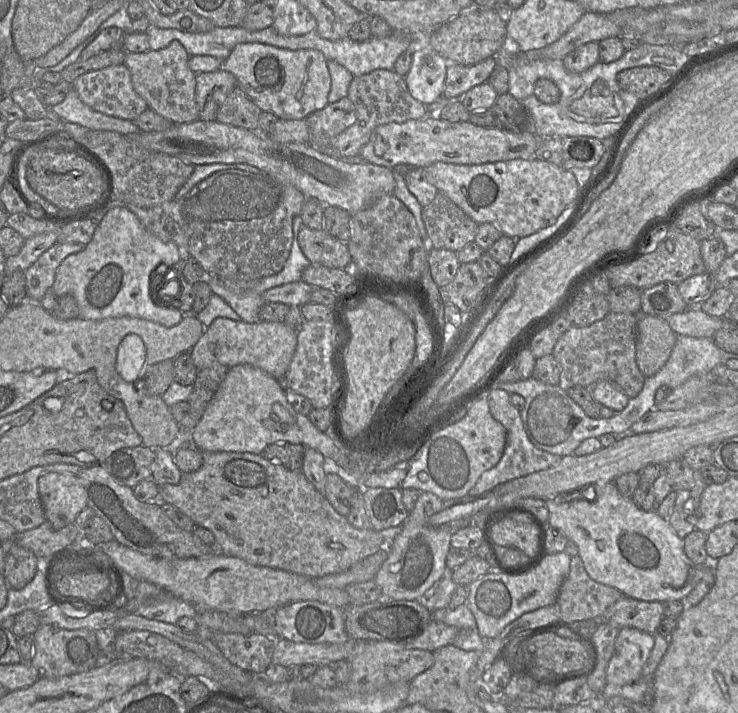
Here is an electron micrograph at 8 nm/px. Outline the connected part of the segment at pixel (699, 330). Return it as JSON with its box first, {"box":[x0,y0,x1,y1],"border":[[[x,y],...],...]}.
{"box":[664,309,722,338],"border":[[[686,309],[684,312],[664,318],[678,336],[712,338],[722,326],[722,317],[706,314],[701,309]]]}

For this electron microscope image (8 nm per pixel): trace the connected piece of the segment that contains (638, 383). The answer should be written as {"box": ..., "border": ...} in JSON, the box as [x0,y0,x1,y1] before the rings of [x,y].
{"box":[552,312,646,398],"border":[[[610,312],[600,321],[586,327],[572,326],[555,344],[552,355],[563,372],[565,388],[592,388],[598,381],[609,381],[629,398],[643,389],[646,377],[636,361],[638,317],[634,314]]]}

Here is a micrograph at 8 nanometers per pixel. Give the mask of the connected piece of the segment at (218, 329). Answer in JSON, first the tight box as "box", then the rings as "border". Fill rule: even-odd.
{"box":[190,318,298,377],"border":[[[216,318],[205,329],[198,342],[190,350],[191,358],[200,369],[222,364],[232,367],[238,364],[256,366],[272,377],[284,377],[289,369],[298,342],[298,331],[288,327],[283,322],[260,321],[248,323],[229,318]]]}

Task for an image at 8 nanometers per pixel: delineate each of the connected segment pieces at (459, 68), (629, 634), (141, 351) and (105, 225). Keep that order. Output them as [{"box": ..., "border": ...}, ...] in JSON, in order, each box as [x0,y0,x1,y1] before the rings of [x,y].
[{"box":[442,56,495,98],"border":[[[495,56],[472,65],[462,65],[447,60],[447,72],[442,96],[458,98],[475,86],[487,82],[495,67]]]},{"box":[606,628,655,686],"border":[[[621,628],[606,669],[607,683],[618,686],[640,679],[655,643],[654,635],[636,628]]]},{"box":[116,334,146,382],"border":[[[137,334],[126,335],[117,349],[116,369],[120,376],[134,382],[144,366],[146,359],[146,347]]]},{"box":[51,207,184,327],"border":[[[121,207],[110,209],[97,226],[92,240],[78,253],[67,256],[56,271],[51,290],[57,297],[72,295],[79,307],[79,317],[97,320],[113,317],[132,316],[150,320],[166,327],[177,325],[184,313],[170,305],[161,303],[157,289],[167,276],[171,276],[173,266],[181,259],[181,249],[175,243],[163,241],[149,232],[138,217]]]}]

